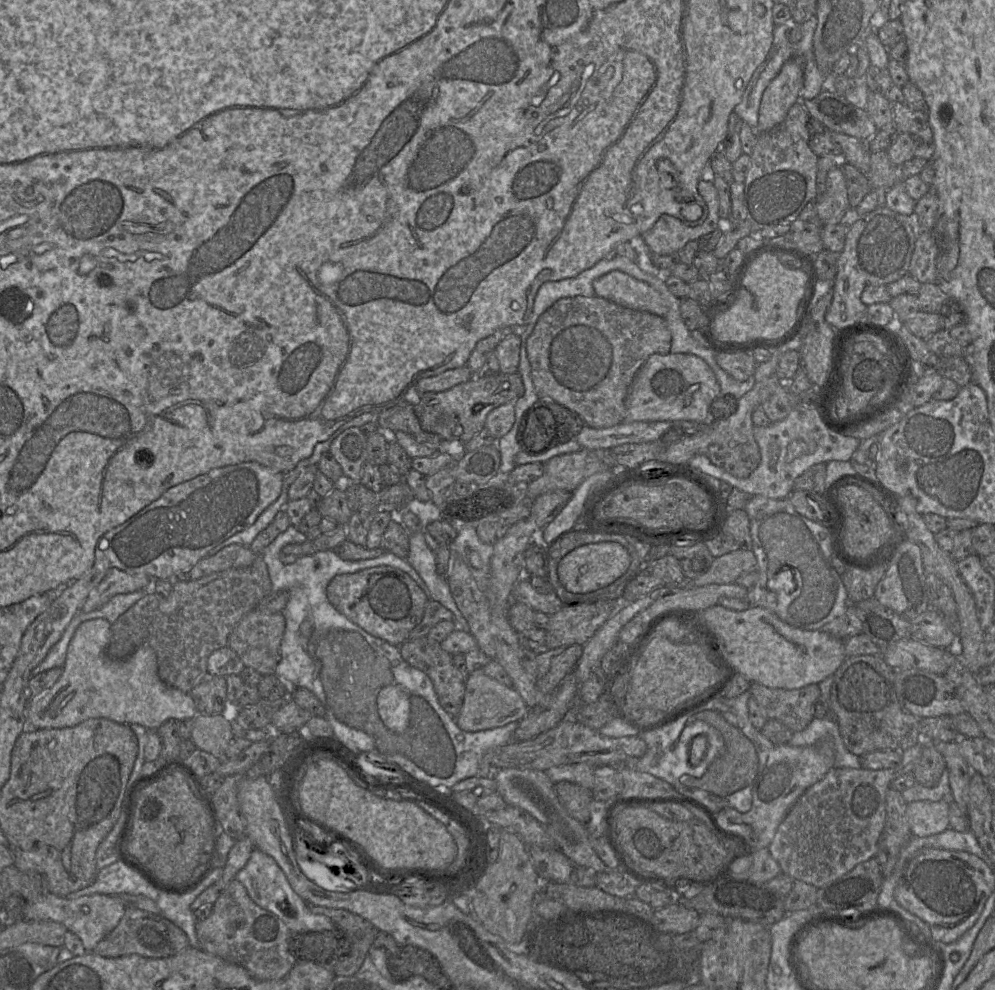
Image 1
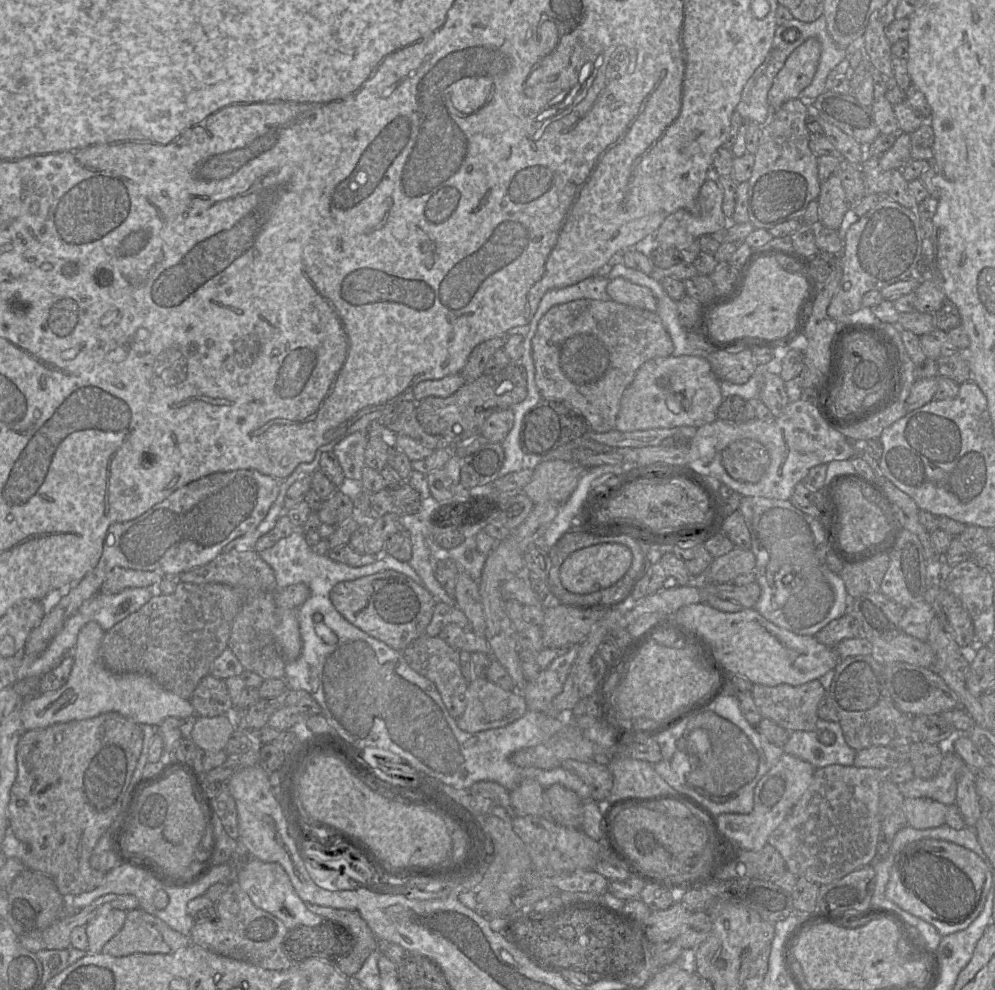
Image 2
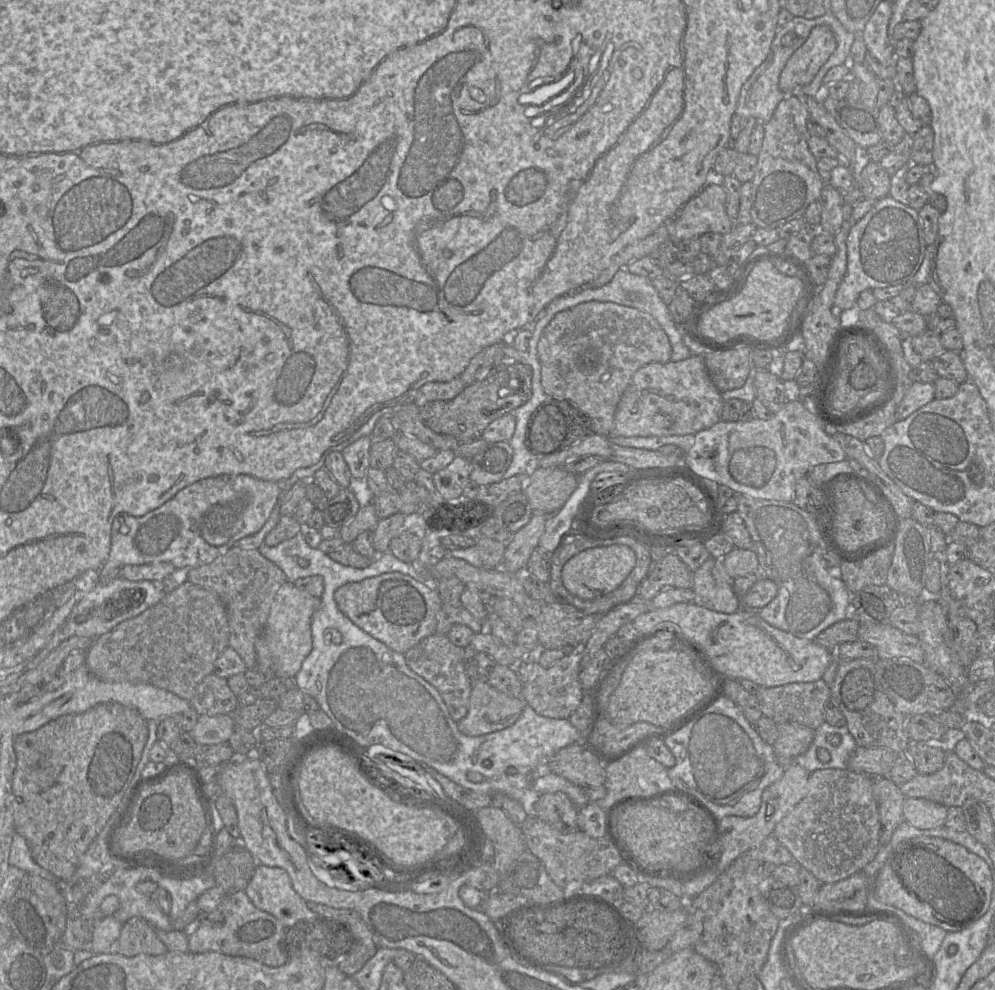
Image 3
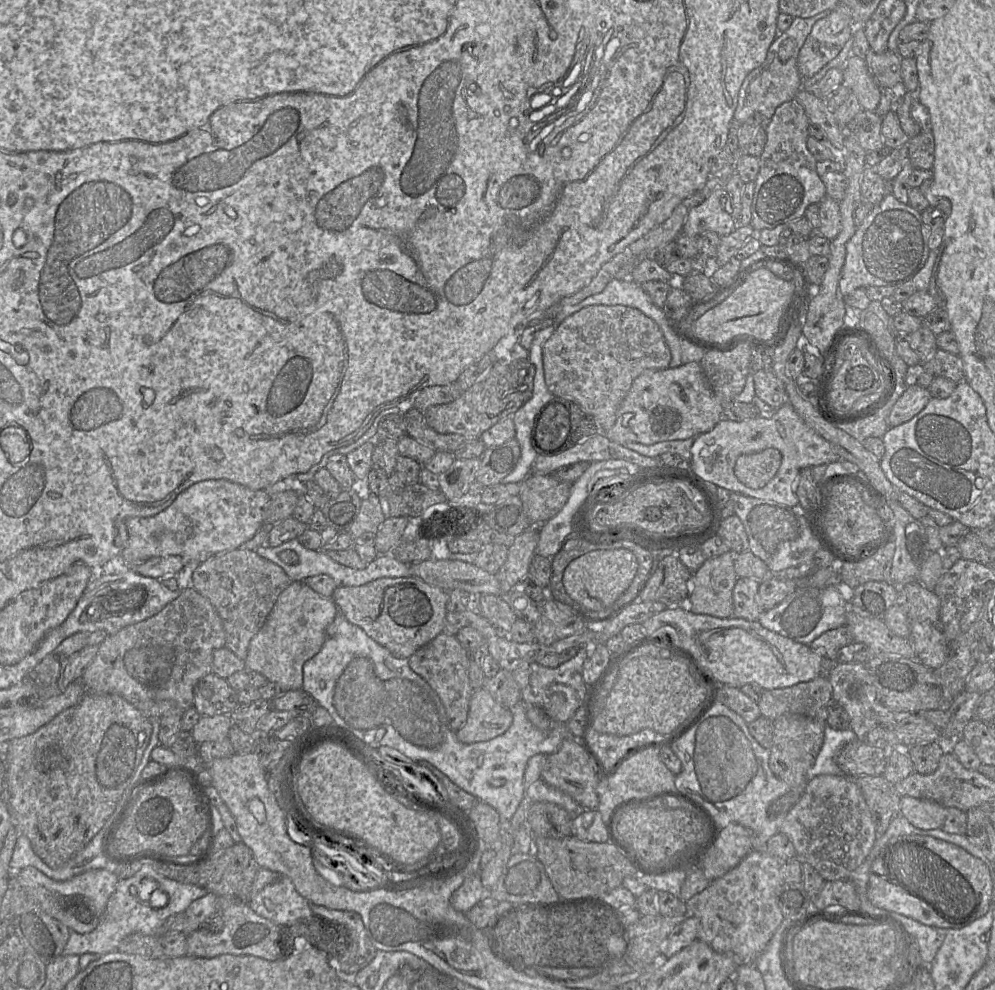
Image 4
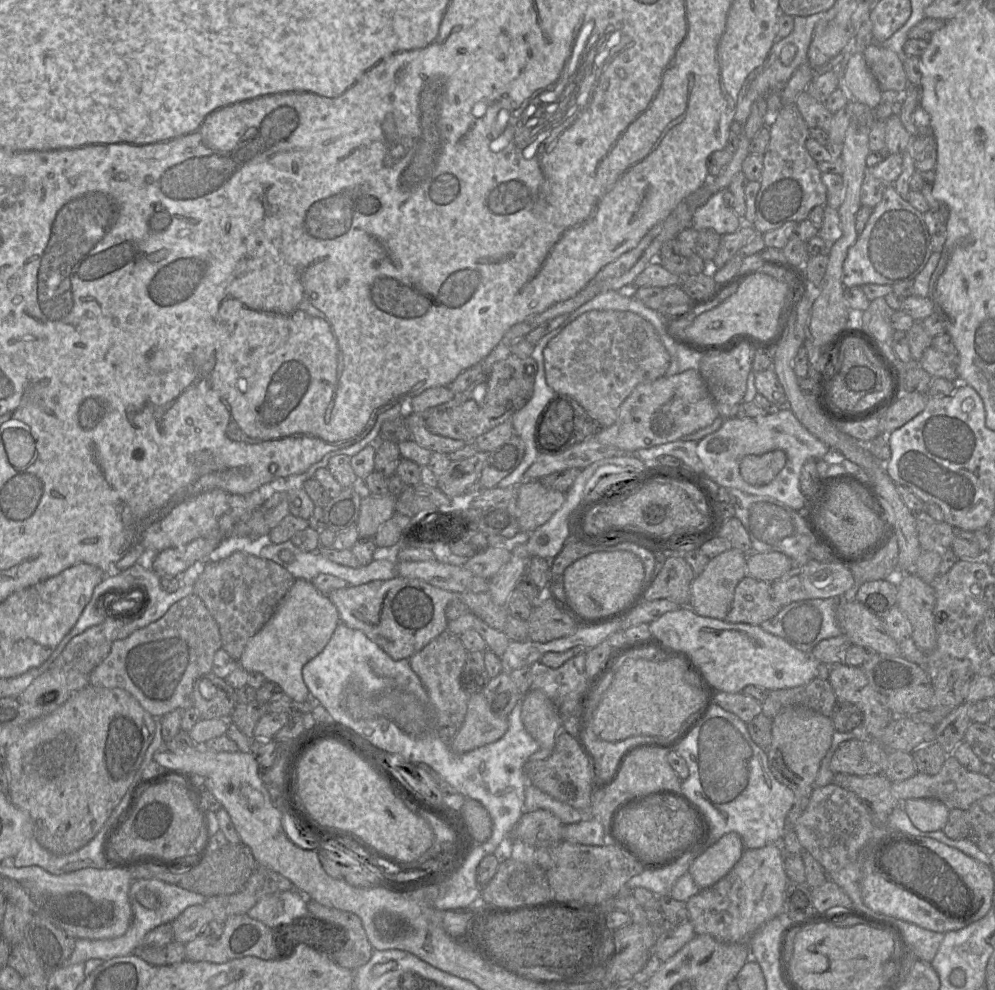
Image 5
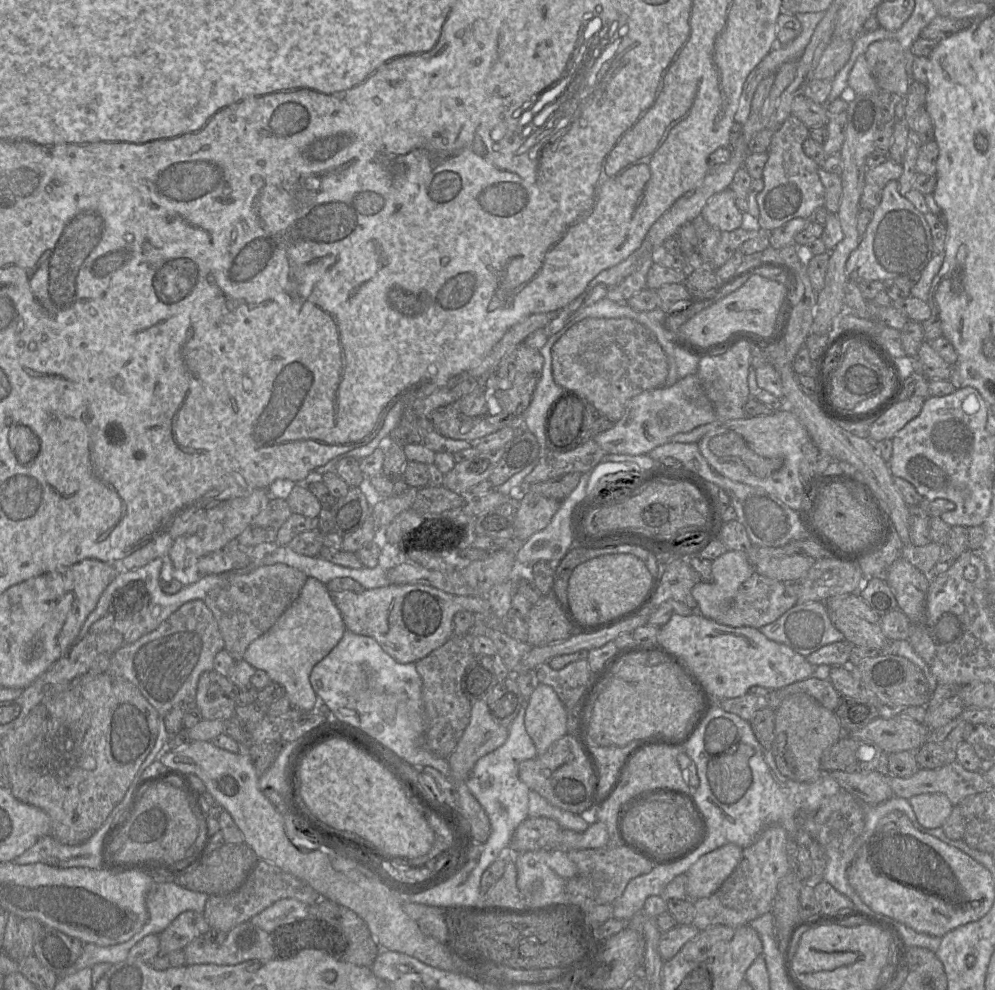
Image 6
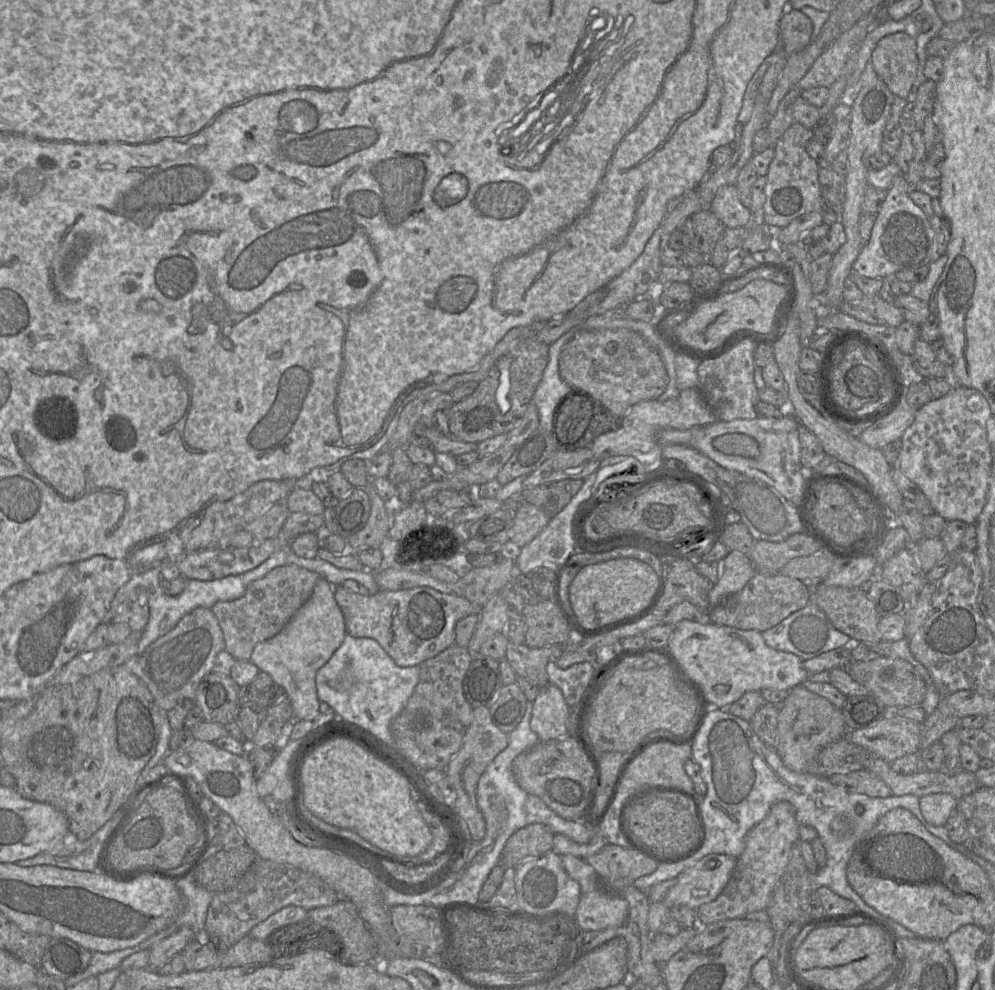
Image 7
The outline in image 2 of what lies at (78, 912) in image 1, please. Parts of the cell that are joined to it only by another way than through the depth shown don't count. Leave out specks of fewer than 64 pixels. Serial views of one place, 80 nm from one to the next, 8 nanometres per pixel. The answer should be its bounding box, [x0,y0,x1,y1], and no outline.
[85,909,126,953]

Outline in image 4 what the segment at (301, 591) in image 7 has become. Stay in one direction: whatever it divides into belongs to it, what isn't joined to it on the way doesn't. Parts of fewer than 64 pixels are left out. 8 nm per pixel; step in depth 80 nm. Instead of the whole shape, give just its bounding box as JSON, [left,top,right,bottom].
[191,548,292,660]

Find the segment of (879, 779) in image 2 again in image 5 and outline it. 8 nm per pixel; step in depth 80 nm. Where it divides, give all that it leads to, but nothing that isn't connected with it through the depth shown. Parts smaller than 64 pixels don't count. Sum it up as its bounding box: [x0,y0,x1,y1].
[794,783,873,875]

